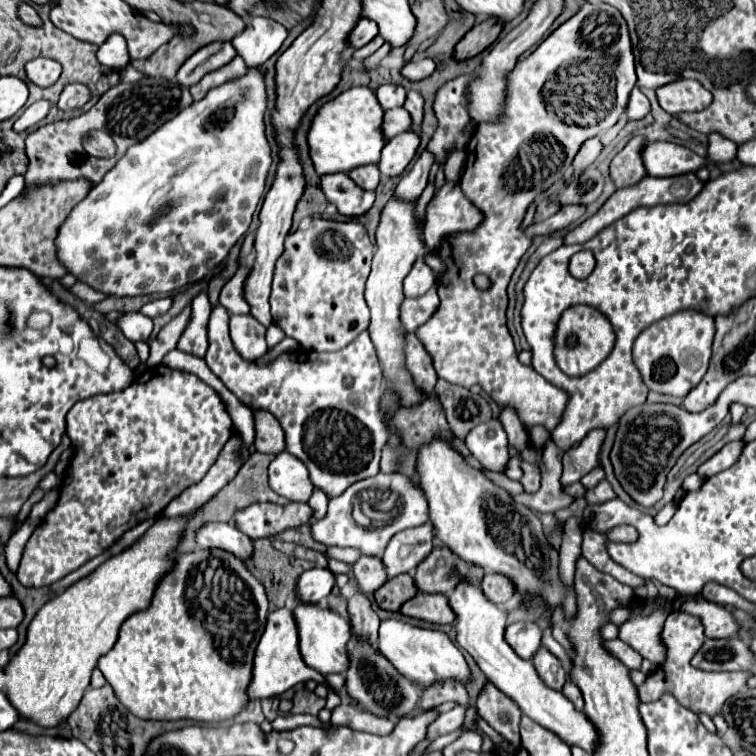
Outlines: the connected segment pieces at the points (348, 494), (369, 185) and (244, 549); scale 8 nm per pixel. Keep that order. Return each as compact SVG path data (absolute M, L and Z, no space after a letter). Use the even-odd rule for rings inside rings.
M378 473L376 477L356 481L356 485L350 485L336 501L330 501L326 517L312 525L312 535L326 547L356 547L364 555L382 557L392 535L426 523L426 505L428 501L412 477Z
M362 165L362 167L352 169L348 175L356 181L356 185L360 185L362 189L368 189L368 191L374 191L380 181L378 165Z
M230 523L202 525L196 531L196 545L200 549L212 549L212 547L228 549L230 553L236 553L236 557L240 557L242 561L246 561L252 553L252 541Z

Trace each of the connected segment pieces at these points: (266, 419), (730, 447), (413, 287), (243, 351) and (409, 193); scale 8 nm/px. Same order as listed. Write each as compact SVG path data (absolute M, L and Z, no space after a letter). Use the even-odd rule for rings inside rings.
M254 411L254 417L256 417L256 441L254 441L256 451L270 455L282 453L286 449L286 443L280 423L268 411Z
M732 441L732 443L724 445L714 457L710 457L706 463L702 463L698 467L698 475L702 479L706 479L706 477L712 477L712 475L716 475L716 473L732 467L738 461L738 457L740 457L742 447L744 447L742 441Z
M416 259L410 273L404 279L404 295L406 297L420 297L424 295L430 287L434 287L434 273L432 269L424 263L424 259Z
M232 315L230 317L230 337L238 353L248 359L258 359L264 355L266 341L262 323L252 315Z
M428 151L420 155L420 159L414 163L414 167L400 179L394 197L398 197L404 203L414 203L416 197L422 195L426 183L428 183L428 171L432 167L432 157L428 157Z

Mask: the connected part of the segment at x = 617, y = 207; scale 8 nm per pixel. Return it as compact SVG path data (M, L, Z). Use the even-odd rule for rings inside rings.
M686 173L686 175L678 175L678 177L668 177L668 179L658 179L658 177L644 177L638 185L634 187L624 187L624 189L618 189L604 205L602 209L592 215L590 219L582 221L580 225L576 225L574 229L568 231L568 235L564 237L564 243L566 245L572 245L572 243L584 243L588 241L590 237L594 237L600 229L604 229L606 225L614 223L616 219L620 219L622 215L630 213L632 209L636 207L644 207L644 205L656 205L656 203L688 203L690 199L694 199L700 191L702 191L704 183L694 175L694 173Z

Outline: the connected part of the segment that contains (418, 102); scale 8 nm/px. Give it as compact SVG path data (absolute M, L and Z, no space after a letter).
M408 91L404 109L408 109L412 113L412 121L416 121L416 125L412 125L412 131L418 133L418 127L422 123L422 109L424 109L424 99L418 91Z

